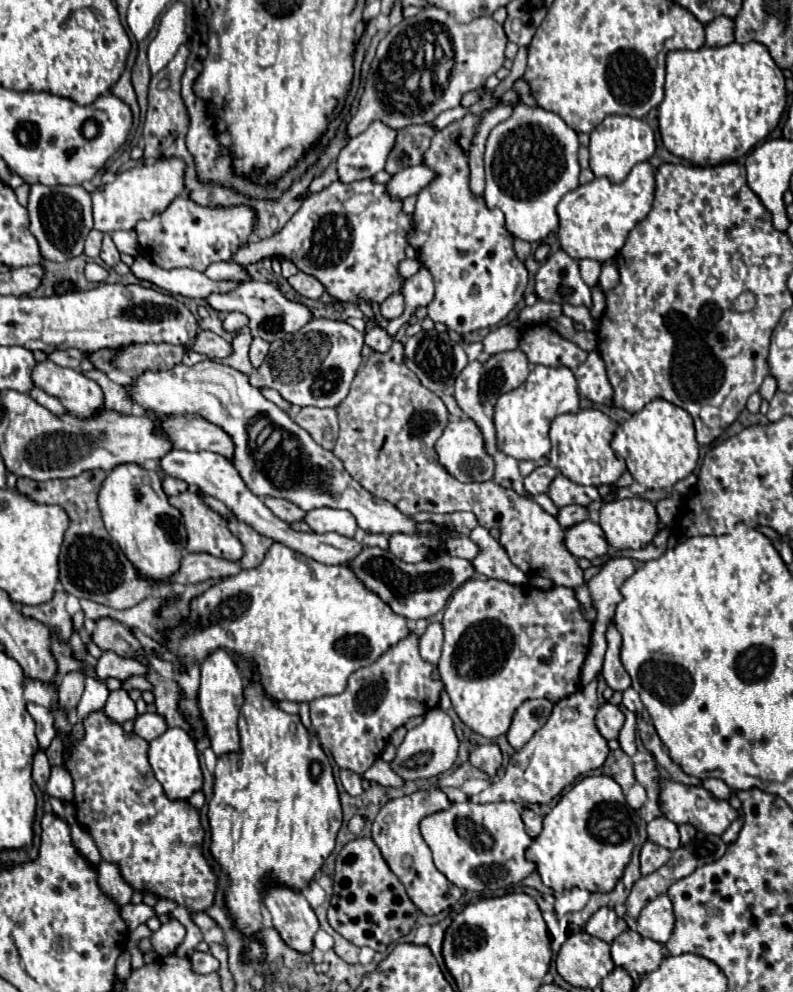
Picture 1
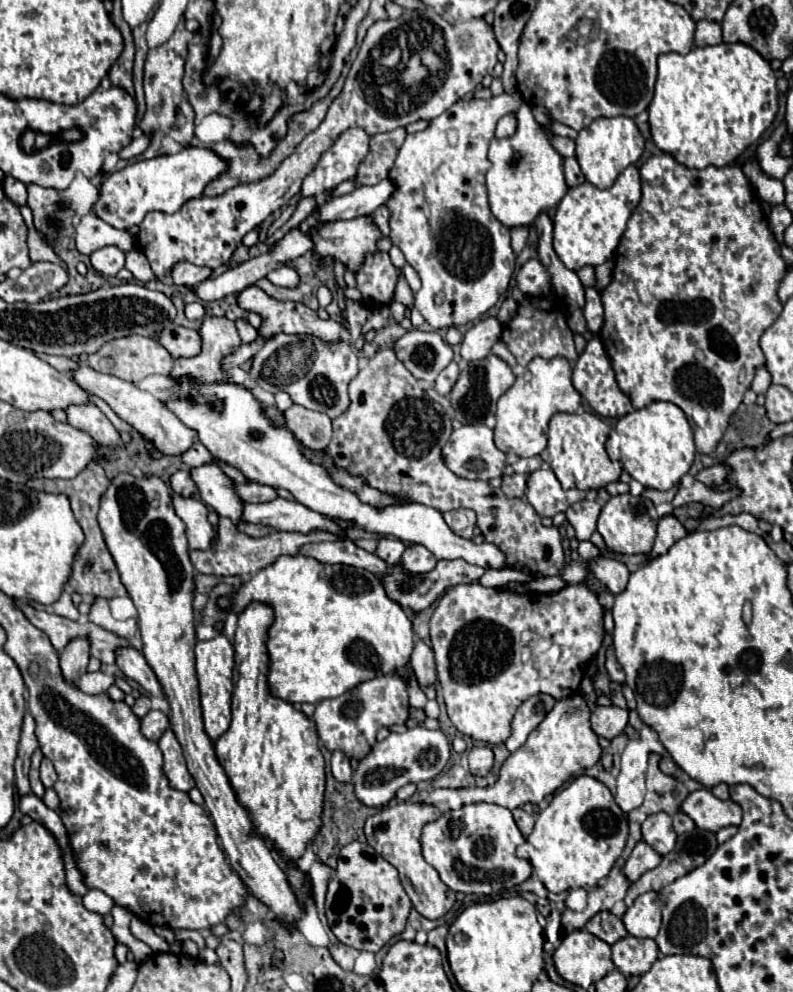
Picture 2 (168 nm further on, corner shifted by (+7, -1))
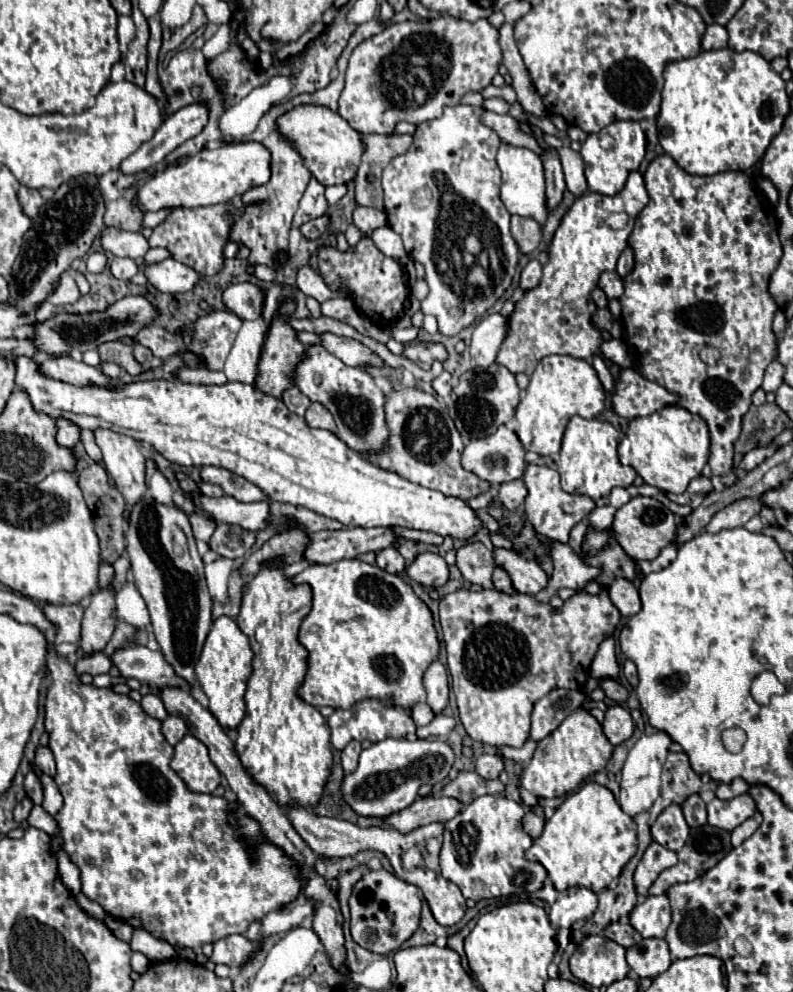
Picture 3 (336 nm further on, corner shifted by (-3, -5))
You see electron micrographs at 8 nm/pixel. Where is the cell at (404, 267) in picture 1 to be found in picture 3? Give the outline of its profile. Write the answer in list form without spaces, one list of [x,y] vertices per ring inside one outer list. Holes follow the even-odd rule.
[[[363,235],[361,241],[347,251],[339,251],[335,247],[321,247],[317,251],[317,261],[319,273],[325,279],[327,287],[331,291],[347,287],[351,293],[351,301],[375,323],[387,325],[387,321],[393,321],[403,313],[403,303],[409,297],[409,287],[403,279],[403,267],[399,265],[399,261],[385,257],[367,235]]]

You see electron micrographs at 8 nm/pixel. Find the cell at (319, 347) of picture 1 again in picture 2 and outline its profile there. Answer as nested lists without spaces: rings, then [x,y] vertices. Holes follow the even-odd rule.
[[[279,333],[273,339],[267,339],[259,353],[255,353],[249,375],[265,391],[273,395],[285,391],[293,403],[327,413],[331,419],[335,419],[349,405],[347,385],[357,375],[357,353],[345,339],[325,343],[313,335]]]

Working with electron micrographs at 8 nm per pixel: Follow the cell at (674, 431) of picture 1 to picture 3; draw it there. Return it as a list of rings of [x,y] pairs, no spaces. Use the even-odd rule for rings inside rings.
[[[663,407],[661,411],[655,411],[653,415],[645,415],[645,417],[635,417],[621,439],[618,446],[619,461],[622,465],[631,466],[647,485],[653,485],[665,493],[683,493],[689,485],[691,479],[699,477],[707,459],[709,459],[709,429],[707,423],[683,409],[683,407]]]

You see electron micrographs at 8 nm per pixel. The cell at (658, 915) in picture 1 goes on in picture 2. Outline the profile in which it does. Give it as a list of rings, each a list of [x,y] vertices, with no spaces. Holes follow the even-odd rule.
[[[643,893],[623,915],[627,933],[639,939],[655,939],[661,927],[661,901],[657,893]]]

